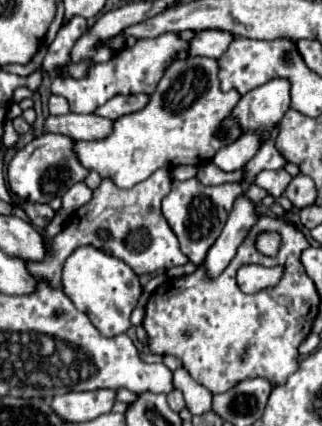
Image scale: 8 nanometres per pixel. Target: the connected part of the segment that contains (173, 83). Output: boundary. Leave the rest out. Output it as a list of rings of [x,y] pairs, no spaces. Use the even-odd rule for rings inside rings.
[[[206,56],[178,58],[166,70],[150,102],[140,112],[128,114],[114,122],[114,134],[98,142],[76,142],[74,150],[82,166],[96,170],[102,178],[114,180],[120,188],[132,188],[146,180],[158,168],[176,168],[180,164],[204,166],[216,152],[242,134],[240,126],[224,132],[224,120],[232,118],[232,110],[242,98],[238,90],[222,92],[218,78],[218,60]]]

